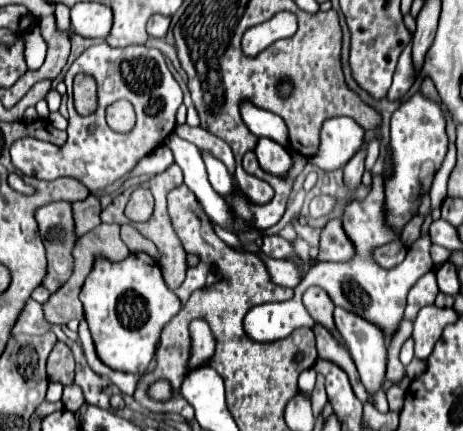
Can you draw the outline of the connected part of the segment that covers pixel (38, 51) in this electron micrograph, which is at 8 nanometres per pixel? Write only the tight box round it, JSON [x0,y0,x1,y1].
[24,24,46,70]

